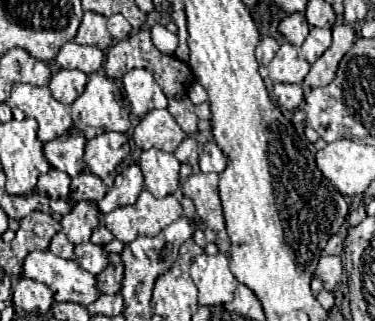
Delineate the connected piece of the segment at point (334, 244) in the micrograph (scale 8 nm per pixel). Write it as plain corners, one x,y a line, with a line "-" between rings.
335,234
335,236
329,238
329,242
325,246
325,254
333,254
333,256
343,254
343,238
339,234

